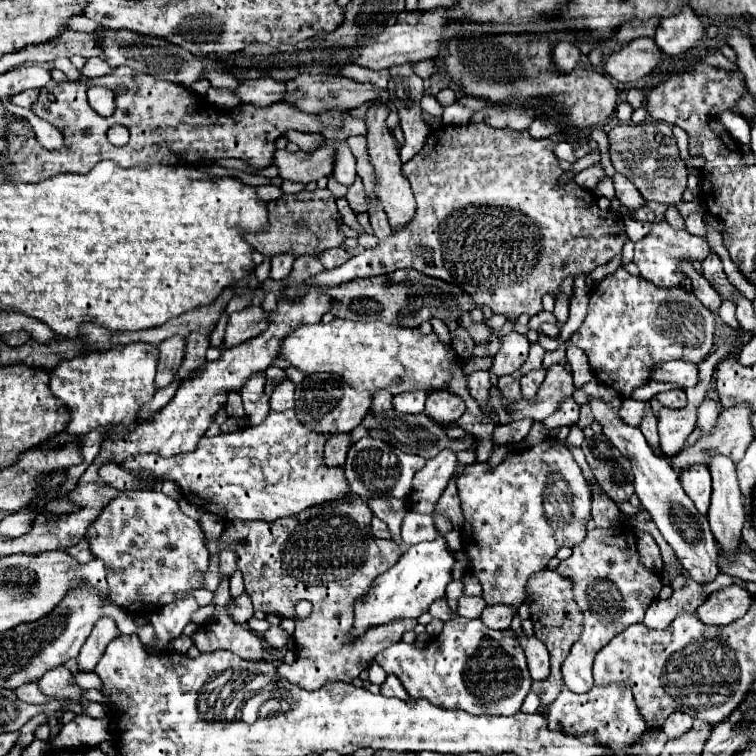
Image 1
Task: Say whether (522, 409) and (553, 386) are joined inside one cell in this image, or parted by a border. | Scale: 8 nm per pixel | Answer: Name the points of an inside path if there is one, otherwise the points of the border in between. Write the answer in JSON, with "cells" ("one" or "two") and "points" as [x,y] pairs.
{"cells":"one","points":[[544,406]]}

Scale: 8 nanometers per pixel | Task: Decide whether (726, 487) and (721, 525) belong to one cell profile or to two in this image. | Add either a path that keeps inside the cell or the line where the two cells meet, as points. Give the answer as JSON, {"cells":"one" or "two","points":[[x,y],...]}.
{"cells":"one","points":[[716,525]]}

